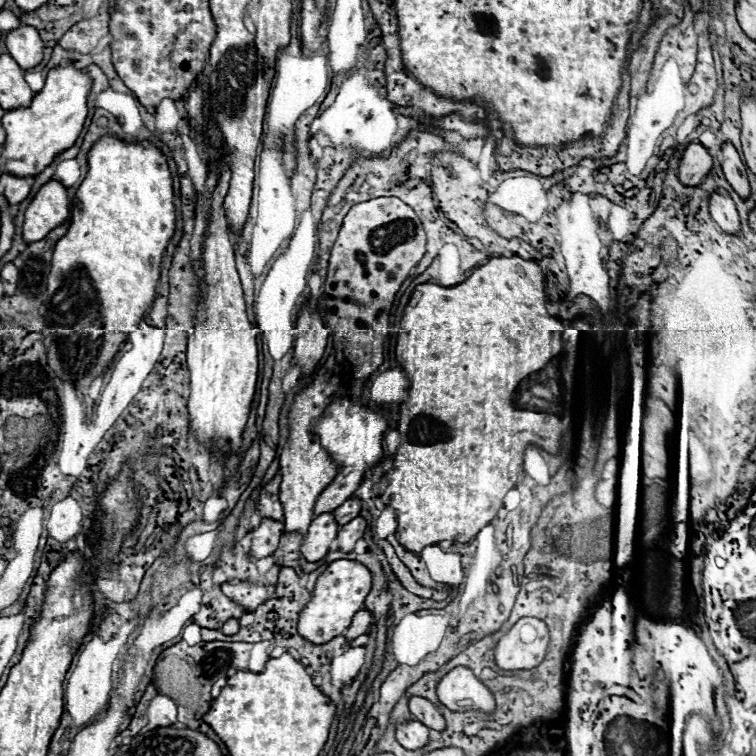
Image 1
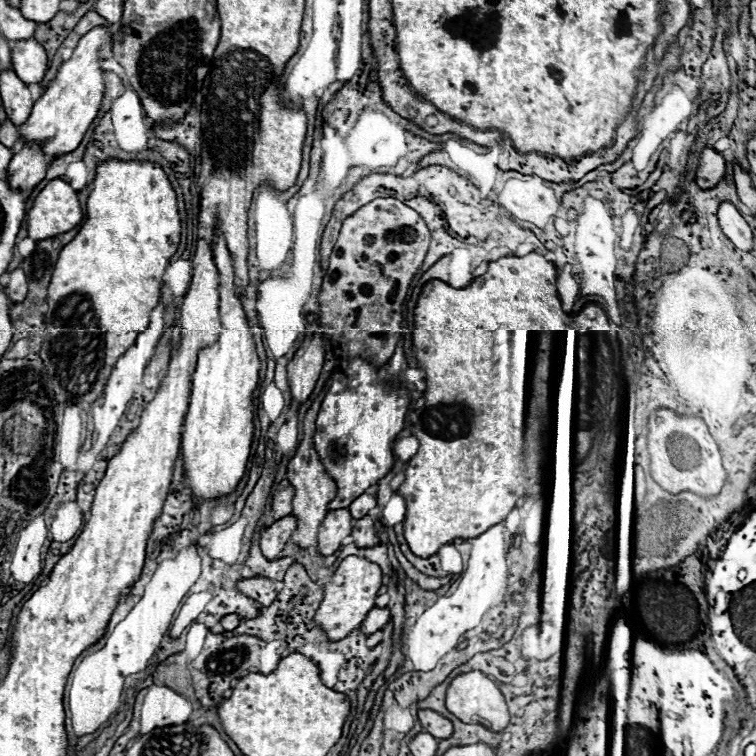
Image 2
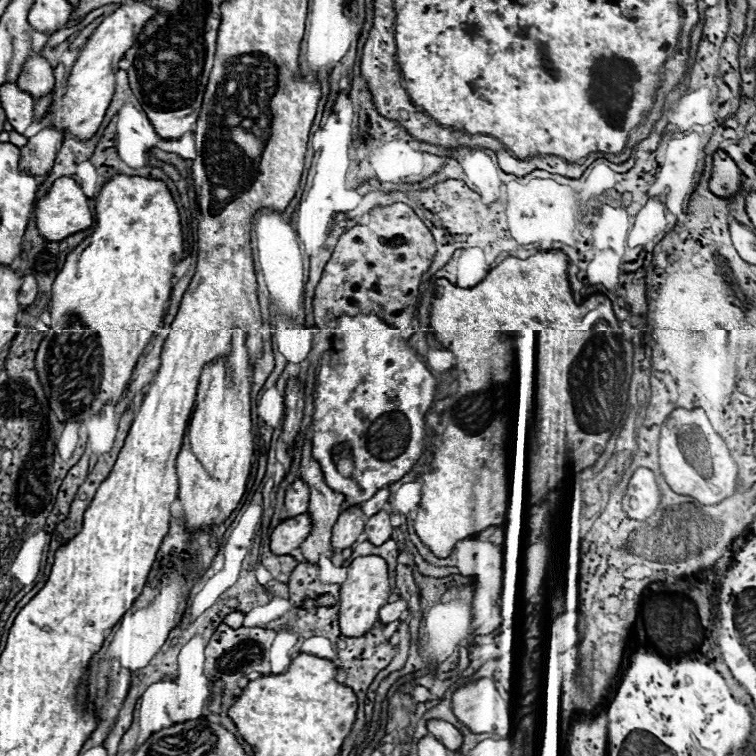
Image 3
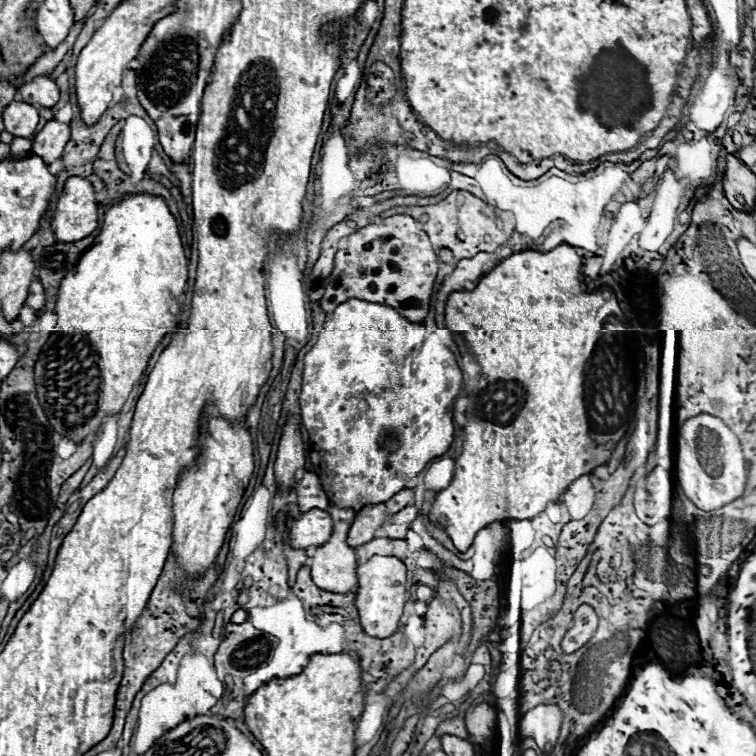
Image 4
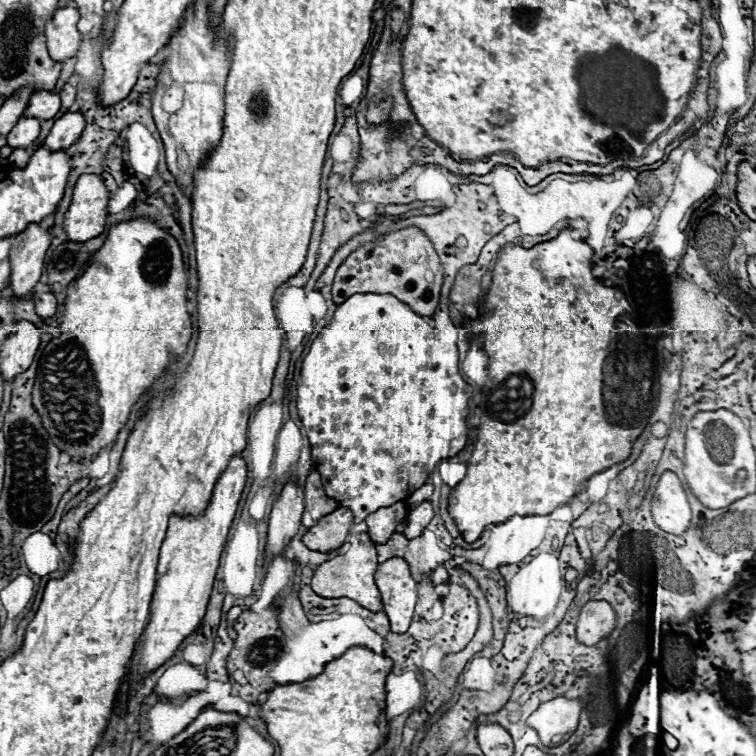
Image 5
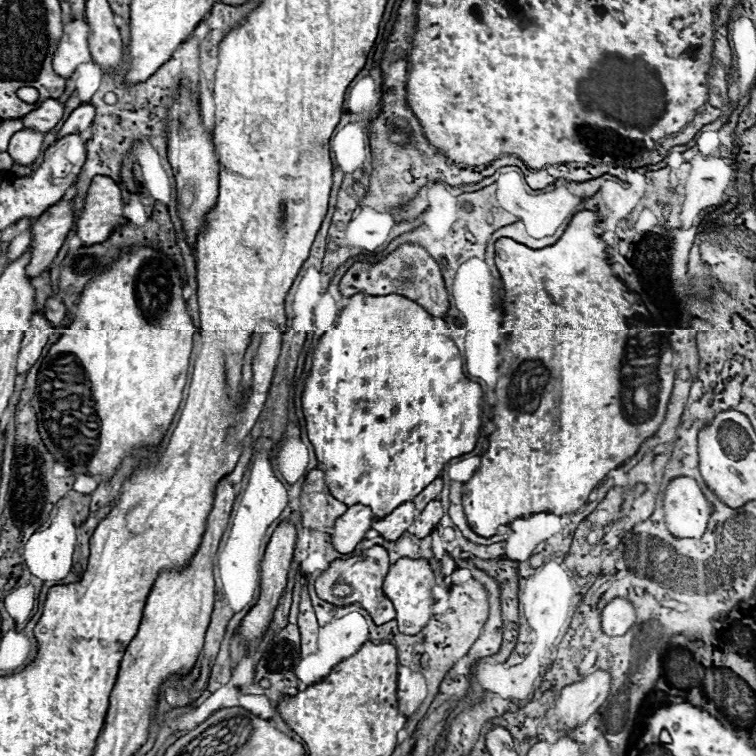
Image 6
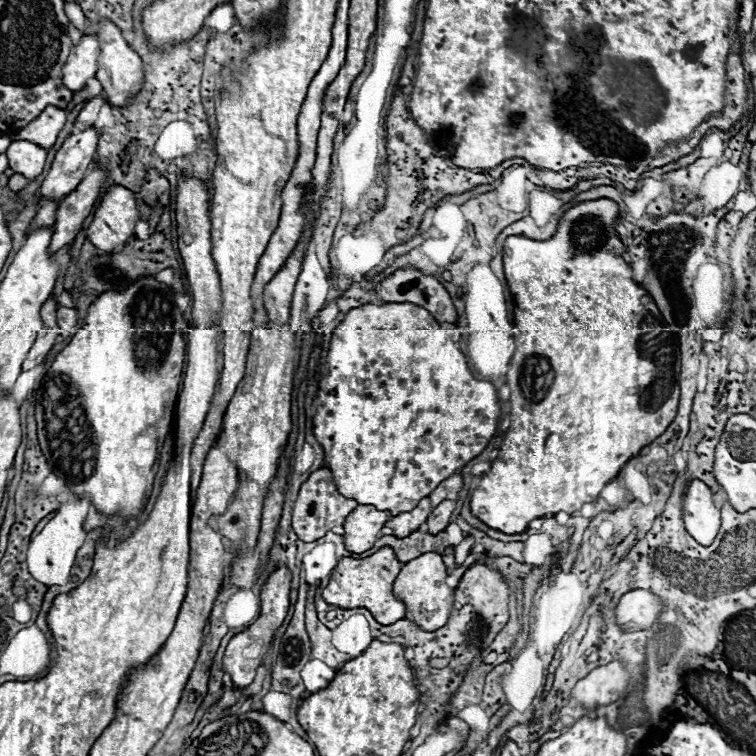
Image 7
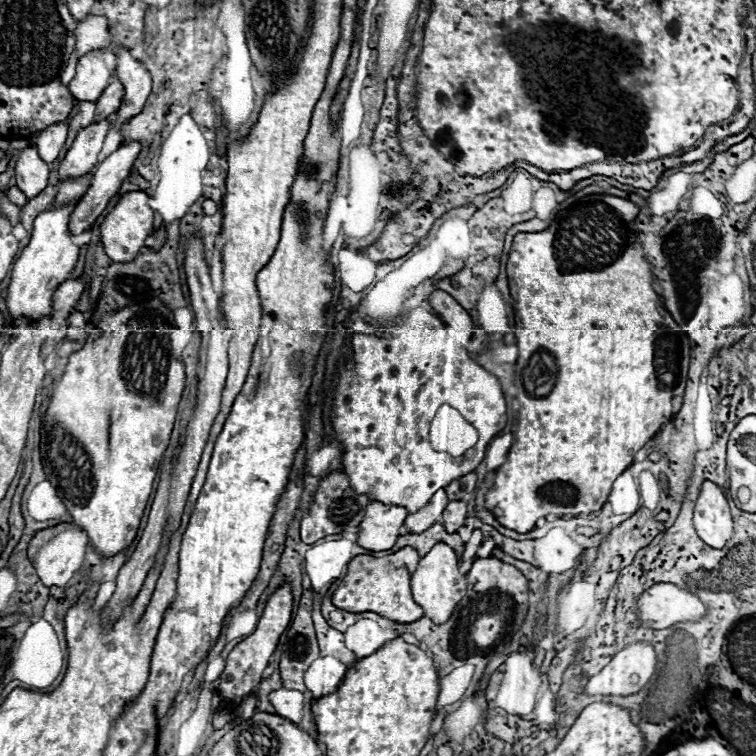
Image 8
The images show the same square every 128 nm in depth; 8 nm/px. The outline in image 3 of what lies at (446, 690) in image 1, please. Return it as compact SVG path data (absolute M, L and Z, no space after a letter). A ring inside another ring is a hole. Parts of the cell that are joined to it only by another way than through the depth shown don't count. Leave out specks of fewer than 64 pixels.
M492 678L472 680L452 692L452 712L476 734L500 734L510 730L510 714L502 708L500 692Z

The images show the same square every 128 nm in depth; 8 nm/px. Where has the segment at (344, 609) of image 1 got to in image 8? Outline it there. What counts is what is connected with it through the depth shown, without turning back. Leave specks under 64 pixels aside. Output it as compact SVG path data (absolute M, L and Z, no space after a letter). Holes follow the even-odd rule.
M436 544L420 562L410 578L410 590L416 604L422 606L424 616L430 618L434 624L444 624L452 616L456 604L466 594L466 578L458 572L458 558L454 550L446 544Z

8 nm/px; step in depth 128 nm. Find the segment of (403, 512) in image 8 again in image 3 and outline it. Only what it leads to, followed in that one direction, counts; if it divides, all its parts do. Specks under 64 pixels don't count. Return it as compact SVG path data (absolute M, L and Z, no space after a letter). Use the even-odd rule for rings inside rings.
M298 514L294 518L286 518L278 524L270 536L270 550L276 556L290 554L310 532L310 516Z

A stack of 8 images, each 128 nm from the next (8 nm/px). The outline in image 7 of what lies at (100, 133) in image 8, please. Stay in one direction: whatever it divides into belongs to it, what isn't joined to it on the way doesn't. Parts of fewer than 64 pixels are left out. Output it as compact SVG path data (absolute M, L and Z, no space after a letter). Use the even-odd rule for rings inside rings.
M90 128L78 134L70 134L64 144L58 148L50 172L46 174L40 190L36 192L38 200L60 200L64 194L72 192L88 168L98 144L98 130Z

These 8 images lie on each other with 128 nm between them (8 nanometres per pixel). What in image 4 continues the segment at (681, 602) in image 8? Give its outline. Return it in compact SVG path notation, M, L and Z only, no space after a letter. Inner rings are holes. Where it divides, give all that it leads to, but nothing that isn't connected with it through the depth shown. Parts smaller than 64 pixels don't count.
M580 606L576 612L574 612L574 624L572 628L564 634L564 640L562 640L562 650L566 654L570 652L576 652L578 648L582 648L596 632L598 628L598 616L594 612L594 608L590 606Z

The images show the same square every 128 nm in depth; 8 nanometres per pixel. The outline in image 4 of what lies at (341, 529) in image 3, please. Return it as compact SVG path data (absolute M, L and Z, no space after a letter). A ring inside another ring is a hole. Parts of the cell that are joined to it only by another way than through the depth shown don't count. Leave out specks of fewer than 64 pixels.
M368 504L368 506L360 508L348 530L348 538L346 538L348 546L358 546L358 544L370 542L374 538L374 532L380 528L380 524L386 516L388 516L388 512L384 512L380 504Z

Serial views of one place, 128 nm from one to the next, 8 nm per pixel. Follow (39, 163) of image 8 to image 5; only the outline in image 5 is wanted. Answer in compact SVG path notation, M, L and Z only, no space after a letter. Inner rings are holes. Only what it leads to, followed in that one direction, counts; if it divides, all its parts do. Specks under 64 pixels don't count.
M20 116L8 134L8 144L12 148L28 148L38 138L38 132L40 132L40 120L38 118Z

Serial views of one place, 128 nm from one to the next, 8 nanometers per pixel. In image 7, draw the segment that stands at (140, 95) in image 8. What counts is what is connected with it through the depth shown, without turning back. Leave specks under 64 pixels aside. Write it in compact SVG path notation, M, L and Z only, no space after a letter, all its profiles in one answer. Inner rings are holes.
M98 20L98 40L100 40L100 56L98 56L96 78L100 80L108 102L122 106L134 96L134 92L138 92L138 84L142 82L142 60L126 44L120 28L110 20Z

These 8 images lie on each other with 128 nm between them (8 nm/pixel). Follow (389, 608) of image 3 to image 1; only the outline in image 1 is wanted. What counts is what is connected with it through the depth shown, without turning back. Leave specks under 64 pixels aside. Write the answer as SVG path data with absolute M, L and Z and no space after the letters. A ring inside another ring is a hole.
M368 610L356 612L354 618L352 618L352 624L348 626L348 630L346 630L346 634L344 634L346 640L354 640L354 638L366 634L368 628L370 628L370 624L372 624L372 612L368 612Z

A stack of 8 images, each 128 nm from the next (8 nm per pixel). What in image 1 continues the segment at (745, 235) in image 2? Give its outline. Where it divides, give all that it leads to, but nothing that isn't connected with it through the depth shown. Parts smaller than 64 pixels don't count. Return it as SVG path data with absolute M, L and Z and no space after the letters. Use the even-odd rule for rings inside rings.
M714 190L710 194L710 214L712 214L712 220L724 232L738 232L740 230L740 218L738 218L736 206L728 194L724 194L720 190Z

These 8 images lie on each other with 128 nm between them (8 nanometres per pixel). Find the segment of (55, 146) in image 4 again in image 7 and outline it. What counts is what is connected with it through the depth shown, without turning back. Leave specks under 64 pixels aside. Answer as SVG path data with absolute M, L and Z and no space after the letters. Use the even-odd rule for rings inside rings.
M96 96L96 98L88 100L88 102L84 104L84 108L80 110L76 122L74 122L74 130L80 130L80 132L82 132L82 130L92 128L94 122L96 122L96 118L98 118L98 112L100 112L100 108L102 108L104 104L106 104L106 98L104 98L104 96Z

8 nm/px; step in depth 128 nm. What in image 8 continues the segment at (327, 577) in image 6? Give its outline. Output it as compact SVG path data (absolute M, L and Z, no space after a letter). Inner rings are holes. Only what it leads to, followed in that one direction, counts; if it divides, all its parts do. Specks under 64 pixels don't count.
M406 546L398 552L386 554L386 556L368 556L360 554L350 560L346 576L336 584L336 590L332 594L332 604L346 612L376 612L390 622L396 624L410 624L424 616L422 608L414 604L414 598L410 596L410 572L414 572L414 564L418 564L420 556L414 548Z

